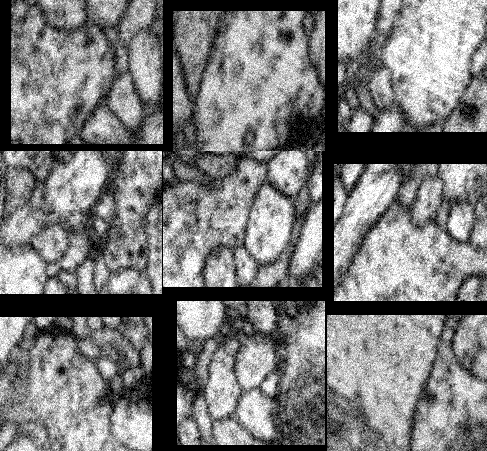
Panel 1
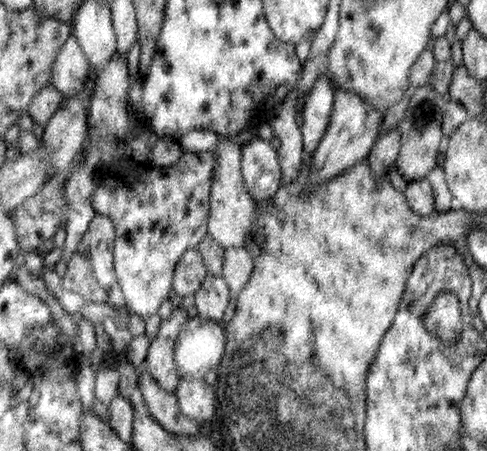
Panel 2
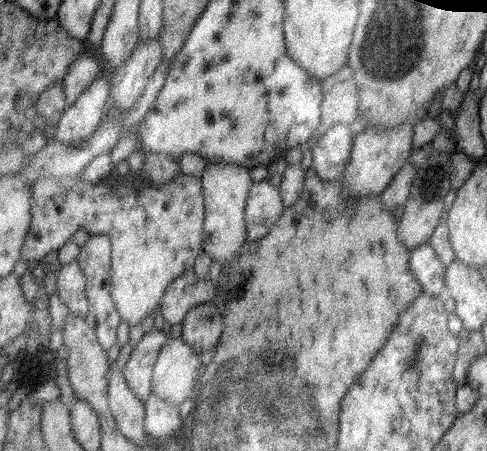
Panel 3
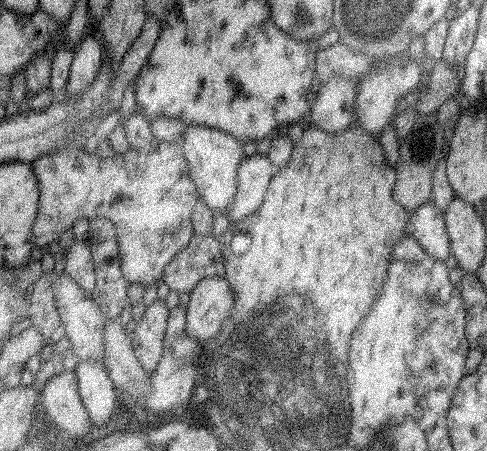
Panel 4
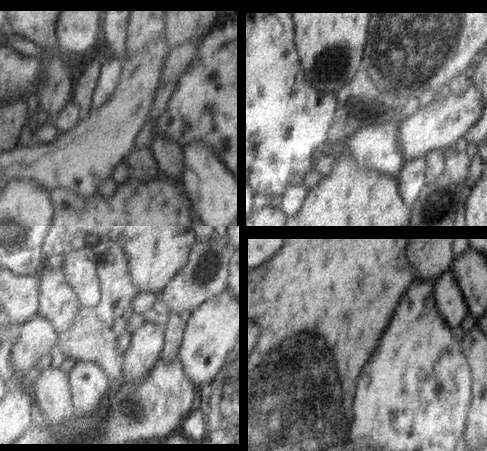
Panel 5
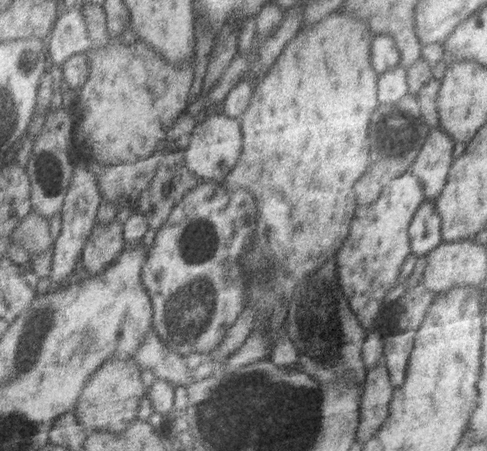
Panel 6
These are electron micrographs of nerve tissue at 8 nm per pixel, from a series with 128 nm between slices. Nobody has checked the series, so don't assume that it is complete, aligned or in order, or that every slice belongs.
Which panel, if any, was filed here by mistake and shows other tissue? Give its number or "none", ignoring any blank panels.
none

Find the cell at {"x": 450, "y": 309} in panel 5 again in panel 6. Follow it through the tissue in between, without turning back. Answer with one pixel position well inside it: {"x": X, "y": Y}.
{"x": 426, "y": 230}

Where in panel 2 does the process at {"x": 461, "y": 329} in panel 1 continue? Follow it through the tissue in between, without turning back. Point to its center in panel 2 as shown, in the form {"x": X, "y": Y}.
{"x": 445, "y": 320}

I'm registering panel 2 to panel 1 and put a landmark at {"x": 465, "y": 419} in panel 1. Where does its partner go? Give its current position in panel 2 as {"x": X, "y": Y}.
{"x": 423, "y": 393}

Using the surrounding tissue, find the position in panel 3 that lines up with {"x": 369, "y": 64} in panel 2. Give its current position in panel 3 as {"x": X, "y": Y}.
{"x": 384, "y": 120}

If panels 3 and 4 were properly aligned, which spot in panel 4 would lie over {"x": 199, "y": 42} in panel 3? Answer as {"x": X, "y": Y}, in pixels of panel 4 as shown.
{"x": 180, "y": 20}

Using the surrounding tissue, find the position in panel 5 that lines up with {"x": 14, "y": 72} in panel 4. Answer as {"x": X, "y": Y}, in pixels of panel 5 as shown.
{"x": 27, "y": 107}

